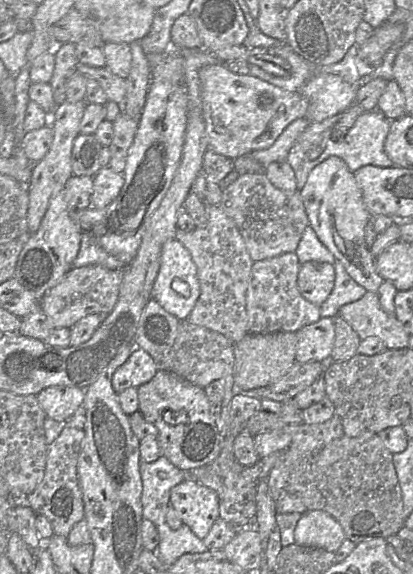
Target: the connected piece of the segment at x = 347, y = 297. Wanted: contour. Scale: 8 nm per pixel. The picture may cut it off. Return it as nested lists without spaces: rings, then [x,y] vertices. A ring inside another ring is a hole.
[[[336,261],[333,265],[335,284],[328,298],[320,306],[320,317],[335,318],[342,306],[359,300],[367,292],[351,278],[340,262]]]

